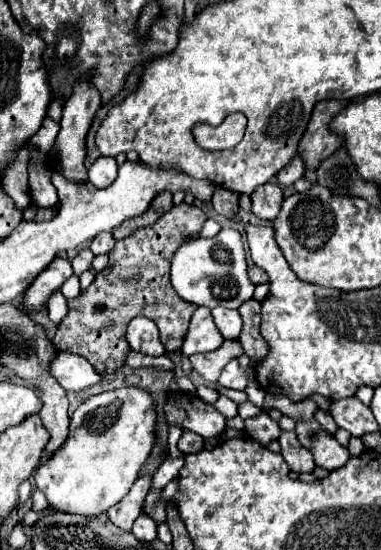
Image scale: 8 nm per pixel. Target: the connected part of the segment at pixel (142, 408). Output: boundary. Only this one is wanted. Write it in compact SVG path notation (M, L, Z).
M123 387L99 393L75 409L67 441L37 469L35 483L59 511L79 515L105 513L129 493L155 439L155 403L145 389Z

